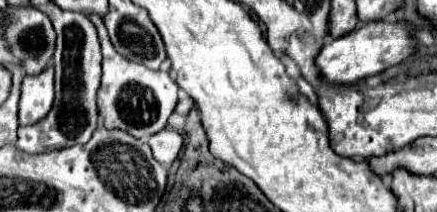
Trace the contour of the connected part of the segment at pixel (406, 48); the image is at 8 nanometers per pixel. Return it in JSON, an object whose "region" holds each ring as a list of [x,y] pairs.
{"region":[[[366,22],[354,28],[350,34],[326,42],[316,56],[316,68],[320,70],[320,76],[330,84],[352,84],[368,76],[380,74],[388,66],[400,64],[412,52],[414,40],[410,30],[402,22]]]}

